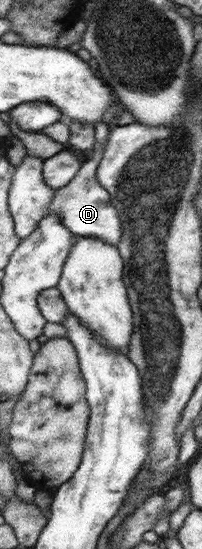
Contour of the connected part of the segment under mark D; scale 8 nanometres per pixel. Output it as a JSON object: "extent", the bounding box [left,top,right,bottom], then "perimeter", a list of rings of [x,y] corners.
{"extent":[48,121,122,246],"perimeter":[[[100,121],[94,126],[96,142],[90,156],[83,159],[82,166],[65,187],[59,188],[53,194],[48,205],[48,213],[58,215],[62,224],[73,234],[79,237],[104,239],[104,242],[118,246],[122,229],[117,209],[110,204],[109,192],[98,182],[96,169],[102,160],[103,147],[109,133],[109,126]]]}

